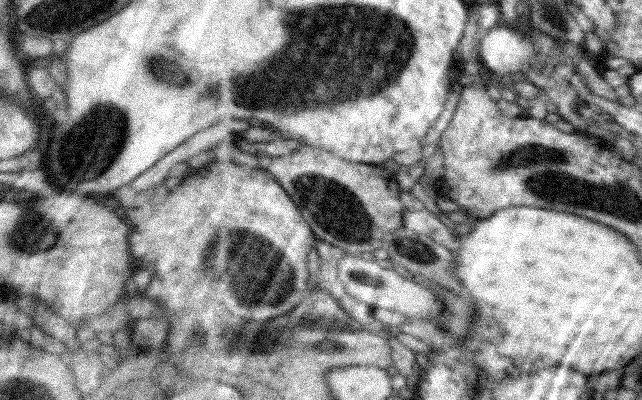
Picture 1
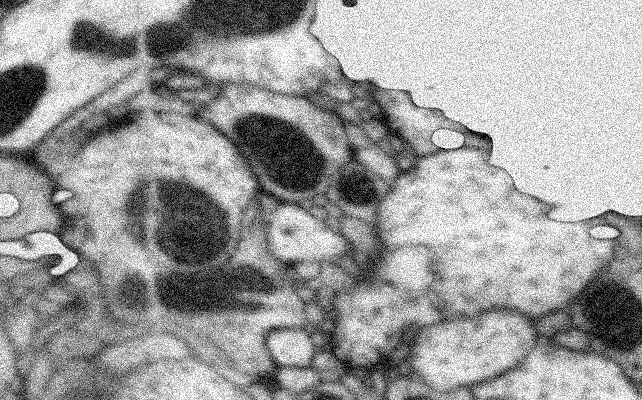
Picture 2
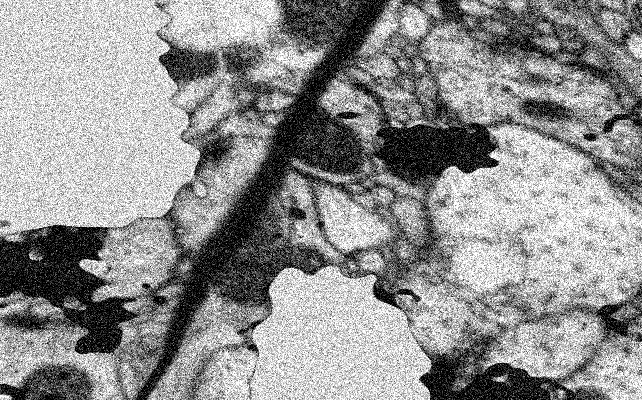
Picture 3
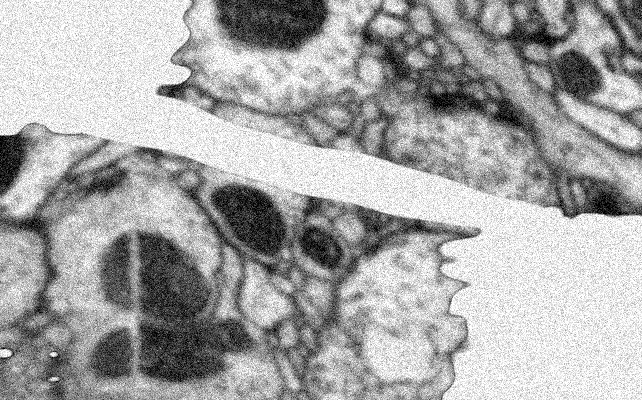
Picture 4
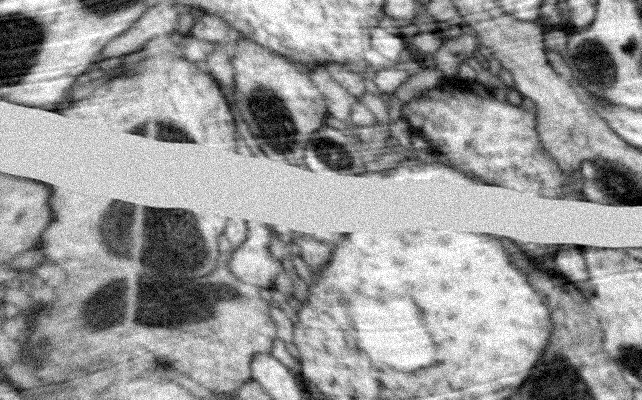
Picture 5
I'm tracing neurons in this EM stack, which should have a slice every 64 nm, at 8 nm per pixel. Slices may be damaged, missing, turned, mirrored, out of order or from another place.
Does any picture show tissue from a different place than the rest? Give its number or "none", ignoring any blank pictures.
none

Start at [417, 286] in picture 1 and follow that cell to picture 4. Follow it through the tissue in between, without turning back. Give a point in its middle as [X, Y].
[262, 304]

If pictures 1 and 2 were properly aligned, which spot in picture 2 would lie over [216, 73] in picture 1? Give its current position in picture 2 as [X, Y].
[132, 27]

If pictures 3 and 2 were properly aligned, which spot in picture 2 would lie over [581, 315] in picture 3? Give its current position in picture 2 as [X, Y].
[505, 321]

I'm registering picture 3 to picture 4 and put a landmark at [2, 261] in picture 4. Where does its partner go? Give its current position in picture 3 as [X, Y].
[124, 242]

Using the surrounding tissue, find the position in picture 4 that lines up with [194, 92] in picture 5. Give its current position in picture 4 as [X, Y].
[171, 202]

